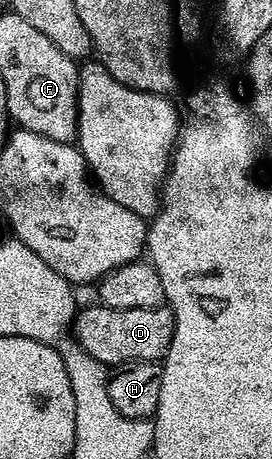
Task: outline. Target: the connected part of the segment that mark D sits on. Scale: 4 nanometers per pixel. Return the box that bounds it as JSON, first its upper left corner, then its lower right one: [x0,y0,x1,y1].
[72,306,174,366]

